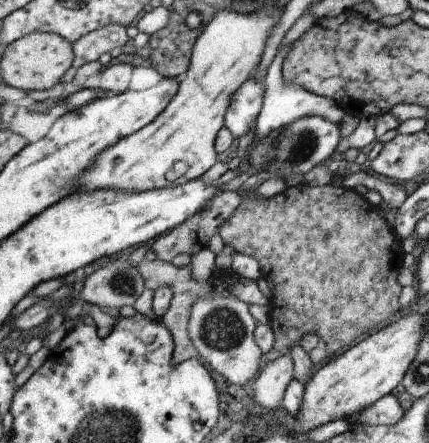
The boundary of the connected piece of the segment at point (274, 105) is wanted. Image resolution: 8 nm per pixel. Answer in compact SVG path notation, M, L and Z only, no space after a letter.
M294 41L292 43L287 43L284 48L277 51L271 64L267 68L267 73L263 80L265 87L262 104L254 121L254 132L248 136L251 140L253 138L264 138L268 133L277 130L281 126L285 126L286 124L290 124L301 118L307 118L308 116L317 116L325 118L330 122L337 123L339 123L341 117L343 117L345 109L337 105L332 99L321 96L317 97L316 95L310 94L308 91L305 91L302 87L283 81L280 65L282 64L284 55L291 49L292 44L294 44Z

